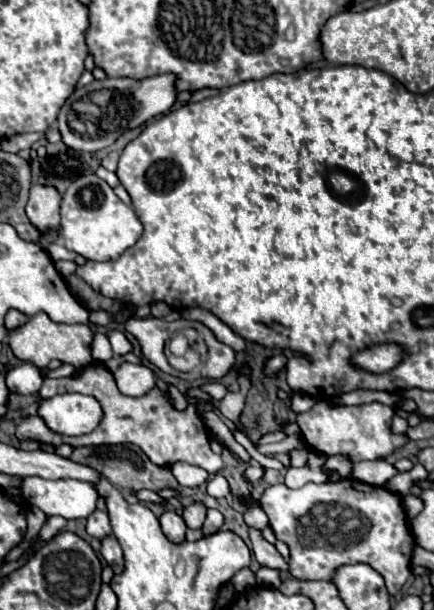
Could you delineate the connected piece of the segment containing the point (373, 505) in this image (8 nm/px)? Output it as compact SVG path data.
M337 480L325 484L307 482L297 490L287 488L285 484L275 484L261 494L259 506L265 510L277 540L283 540L289 546L289 570L297 580L331 580L337 566L365 562L385 578L389 594L397 594L411 574L409 560L413 552L413 536L407 528L403 500L385 488L369 486L359 480Z

